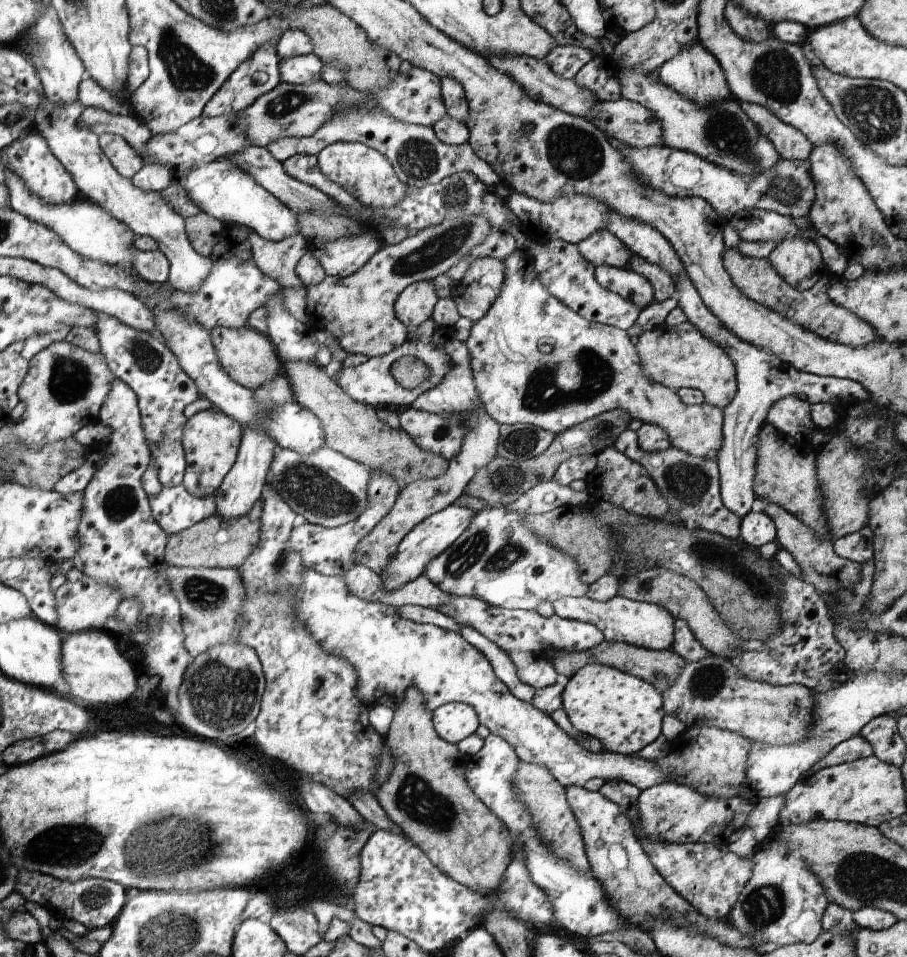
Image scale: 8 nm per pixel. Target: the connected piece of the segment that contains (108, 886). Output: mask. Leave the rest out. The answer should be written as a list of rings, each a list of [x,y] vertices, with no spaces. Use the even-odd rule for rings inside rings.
[[[26,871],[21,874],[18,894],[21,894],[28,902],[36,902],[62,920],[77,920],[84,924],[88,931],[93,928],[108,926],[121,914],[120,910],[125,908],[126,890],[120,886],[121,883],[104,879],[90,877],[81,881],[70,882],[54,878],[52,875],[45,875],[38,871]]]

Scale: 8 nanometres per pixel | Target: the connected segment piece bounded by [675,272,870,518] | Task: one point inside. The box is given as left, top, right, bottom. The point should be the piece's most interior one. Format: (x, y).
(762, 378)

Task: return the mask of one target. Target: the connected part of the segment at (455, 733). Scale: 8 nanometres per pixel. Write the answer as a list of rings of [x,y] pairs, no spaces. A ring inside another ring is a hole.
[[[446,703],[434,710],[437,733],[446,742],[457,745],[476,732],[480,723],[477,710],[466,703]]]

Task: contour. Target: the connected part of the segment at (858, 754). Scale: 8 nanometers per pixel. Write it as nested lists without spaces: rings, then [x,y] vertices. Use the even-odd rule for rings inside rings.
[[[858,734],[838,743],[824,758],[821,758],[816,764],[813,764],[802,778],[806,778],[806,776],[812,775],[814,772],[826,767],[833,767],[872,755],[874,755],[872,744],[868,742],[868,739]]]

